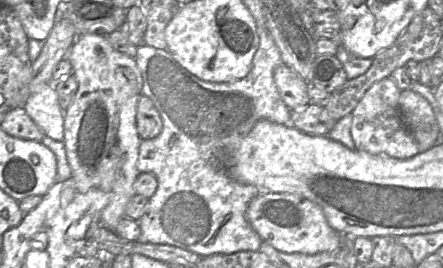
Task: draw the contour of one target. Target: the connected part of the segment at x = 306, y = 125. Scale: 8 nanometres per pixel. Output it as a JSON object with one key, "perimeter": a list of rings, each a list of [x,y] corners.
{"perimeter":[[[315,104],[291,110],[291,125],[311,135],[327,136],[336,122],[324,107]]]}

